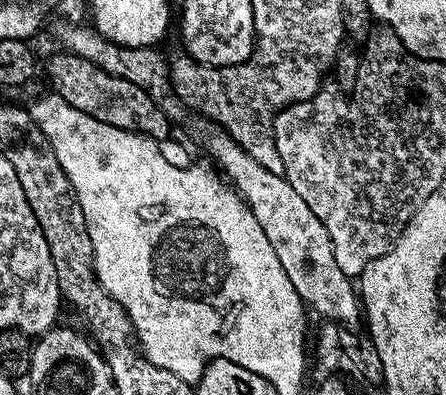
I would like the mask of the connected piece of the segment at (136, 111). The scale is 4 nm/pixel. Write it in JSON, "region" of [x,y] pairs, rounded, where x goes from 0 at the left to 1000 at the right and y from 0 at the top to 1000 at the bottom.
{"region":[[[159,132],[139,134],[110,152],[103,170],[105,190],[121,220],[121,238],[137,253],[220,301],[222,309],[269,327],[294,327],[323,339],[354,362],[379,357],[386,344],[388,316],[379,296],[363,281],[359,263],[345,253],[325,225],[305,220],[285,200],[267,200],[231,180],[200,149],[170,142]]]}

